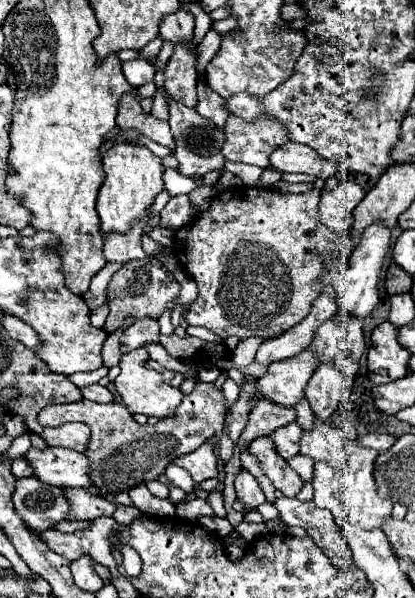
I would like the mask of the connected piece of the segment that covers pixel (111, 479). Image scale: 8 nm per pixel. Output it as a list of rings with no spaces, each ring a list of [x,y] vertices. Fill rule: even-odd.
[[[198,381],[194,391],[186,395],[176,409],[174,417],[160,419],[156,425],[138,425],[128,409],[120,403],[94,403],[94,401],[76,401],[66,405],[50,405],[40,411],[40,425],[58,427],[58,423],[86,423],[92,431],[88,445],[88,459],[92,469],[92,483],[96,489],[106,489],[108,493],[116,493],[120,489],[130,489],[142,481],[156,479],[172,459],[196,451],[204,441],[214,437],[224,429],[226,415],[226,399],[220,387],[214,383]]]

